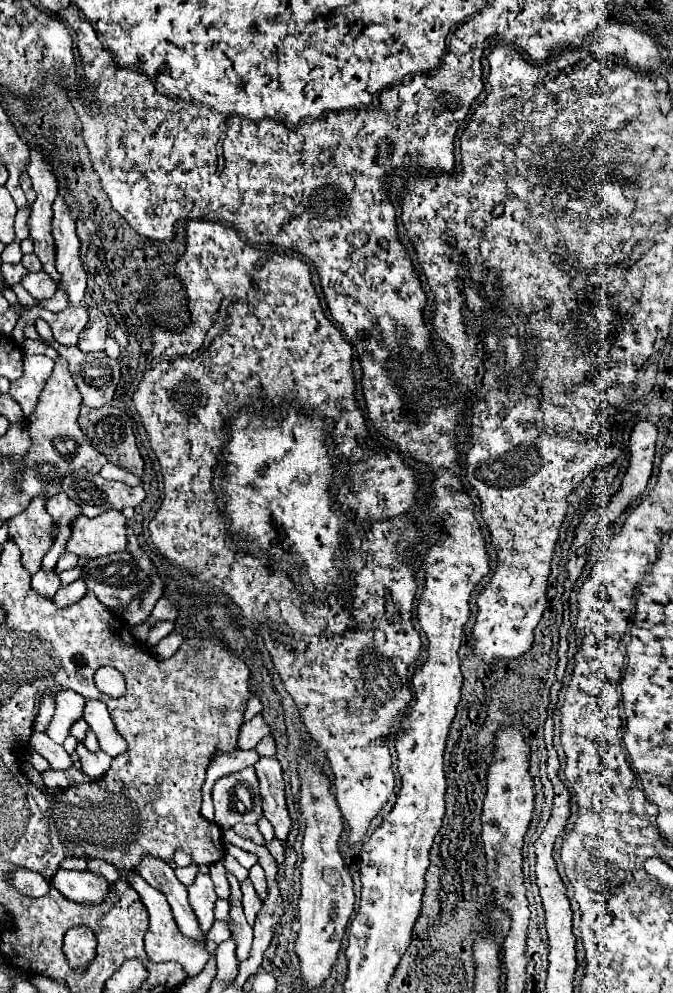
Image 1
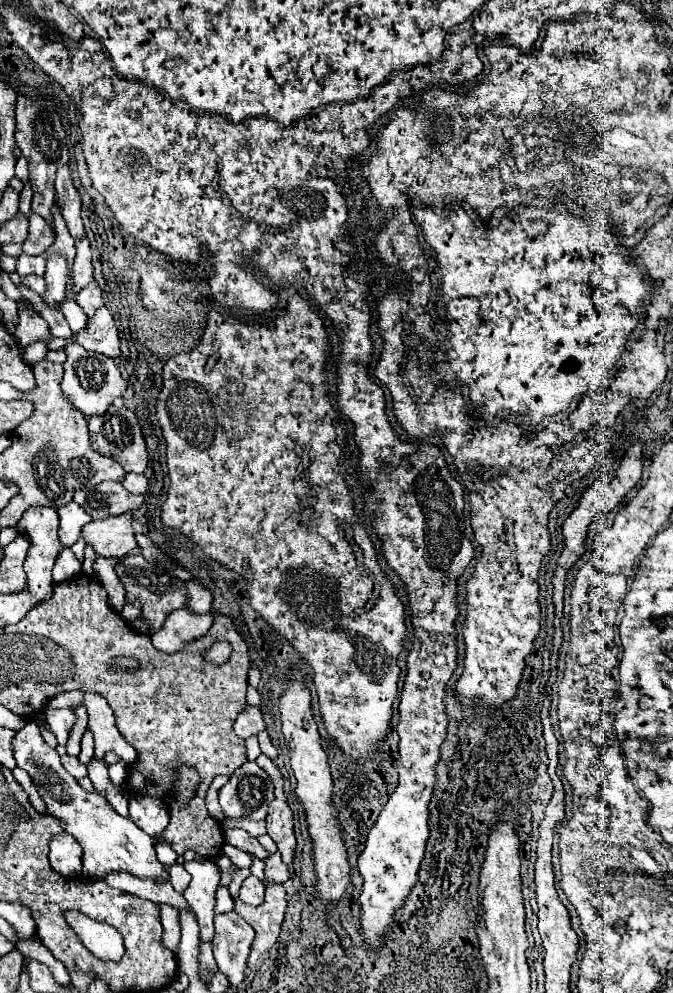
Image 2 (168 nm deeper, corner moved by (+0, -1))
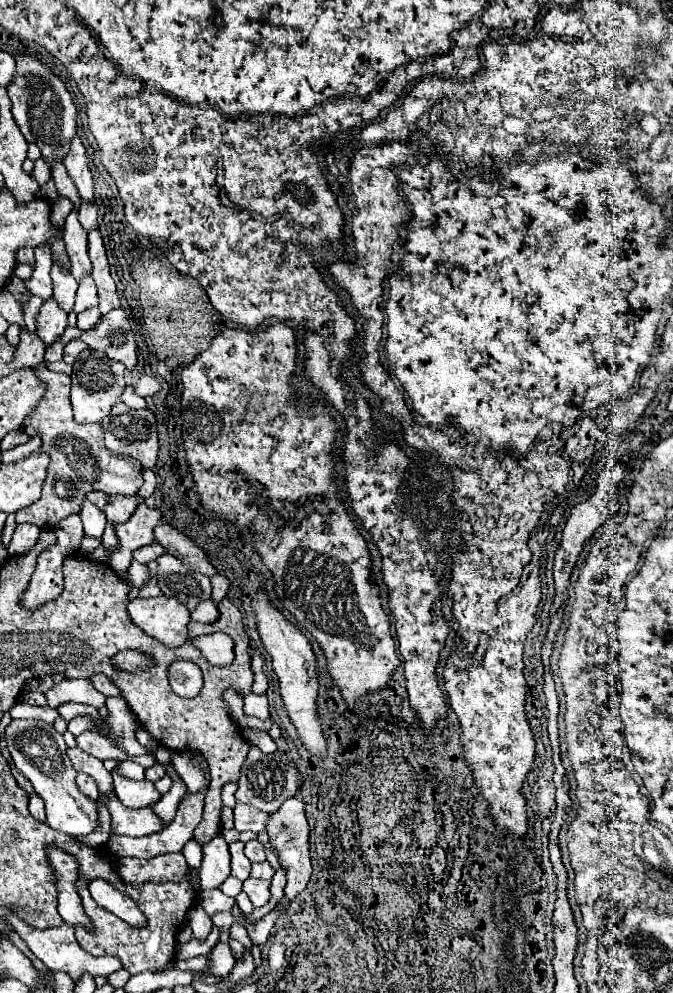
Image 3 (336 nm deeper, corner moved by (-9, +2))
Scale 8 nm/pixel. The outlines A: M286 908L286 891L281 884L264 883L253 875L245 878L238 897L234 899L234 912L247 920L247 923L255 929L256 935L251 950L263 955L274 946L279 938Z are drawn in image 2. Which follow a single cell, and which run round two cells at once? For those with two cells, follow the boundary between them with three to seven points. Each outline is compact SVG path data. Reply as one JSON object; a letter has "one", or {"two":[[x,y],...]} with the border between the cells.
{"A":{"two":[[266,883],[263,900],[258,905],[249,905],[237,897]]}}

